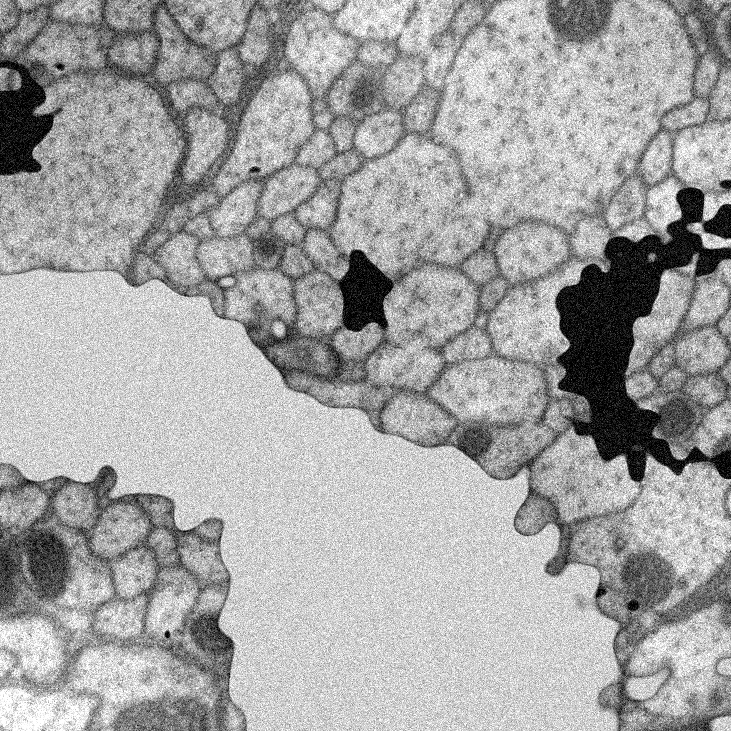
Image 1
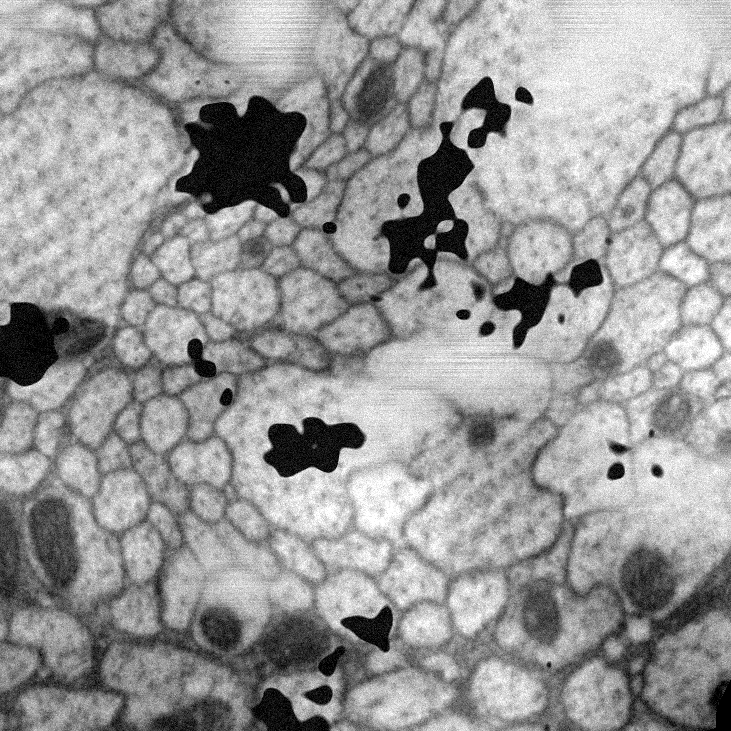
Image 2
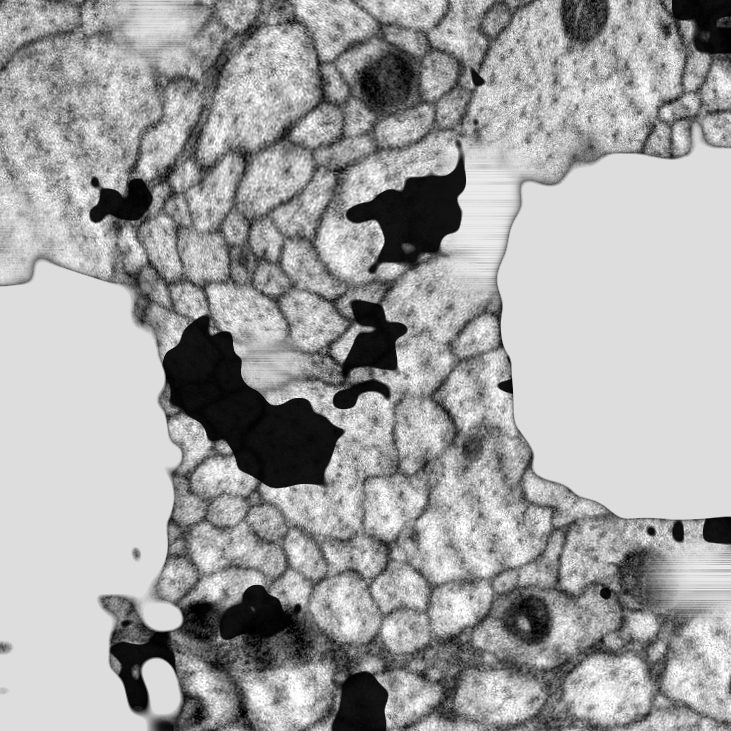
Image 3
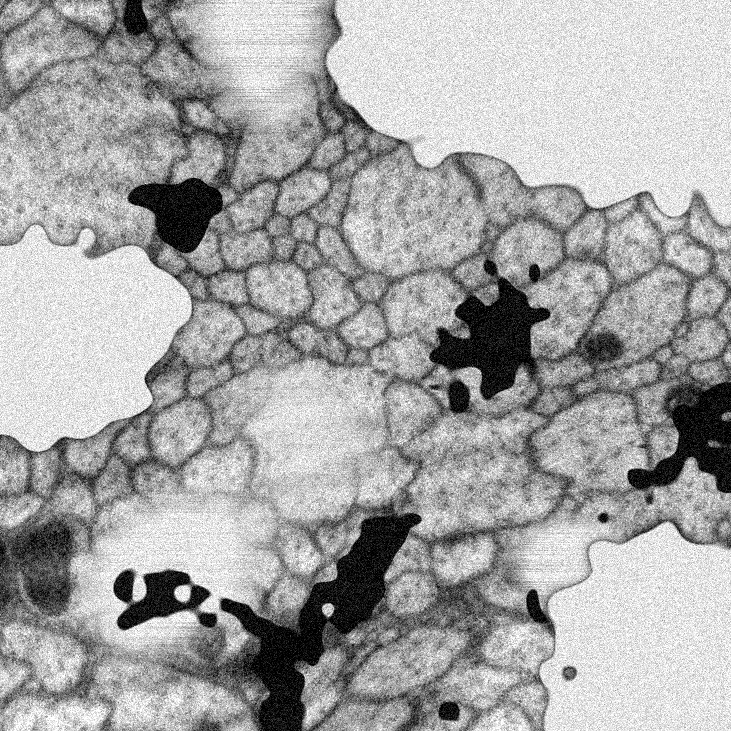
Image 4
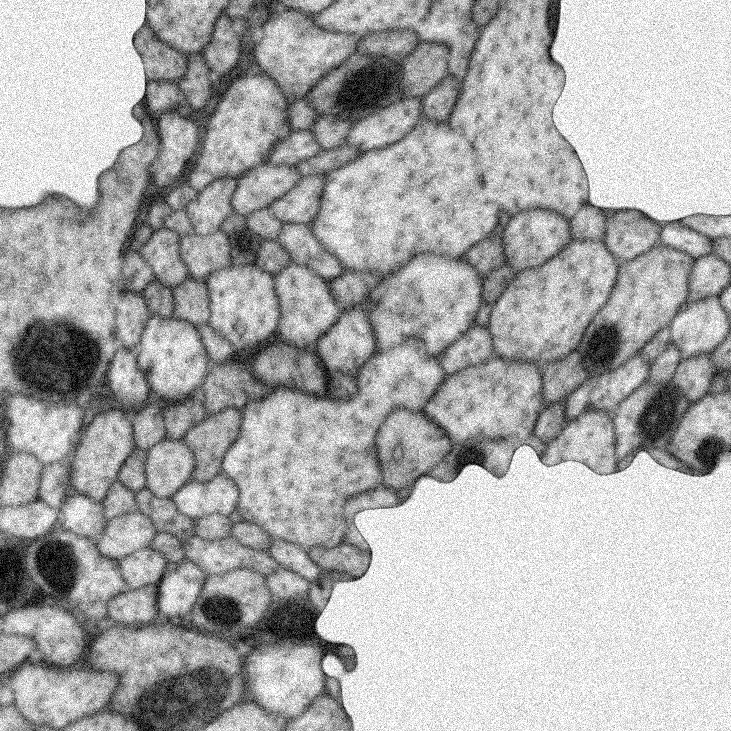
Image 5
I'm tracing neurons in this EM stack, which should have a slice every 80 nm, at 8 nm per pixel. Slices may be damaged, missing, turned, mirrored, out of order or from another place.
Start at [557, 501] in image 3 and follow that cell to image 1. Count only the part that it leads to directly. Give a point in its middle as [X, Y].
[586, 474]

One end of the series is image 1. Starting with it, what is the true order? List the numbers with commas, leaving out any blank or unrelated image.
1, 5, 2, 3, 4

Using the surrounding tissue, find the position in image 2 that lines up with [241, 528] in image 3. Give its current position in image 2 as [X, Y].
[227, 522]

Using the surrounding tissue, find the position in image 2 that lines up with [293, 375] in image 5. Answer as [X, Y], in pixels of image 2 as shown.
[289, 356]

